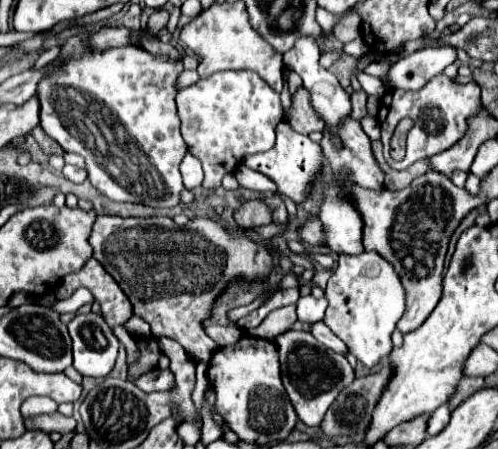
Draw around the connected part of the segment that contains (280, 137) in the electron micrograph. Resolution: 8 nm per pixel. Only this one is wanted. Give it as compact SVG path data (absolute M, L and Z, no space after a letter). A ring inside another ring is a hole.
M281 121L276 127L274 148L270 148L268 152L262 152L262 154L246 156L246 160L248 160L248 168L252 168L256 172L262 172L270 180L274 180L278 184L278 190L282 194L286 194L288 198L292 198L296 204L300 204L308 198L308 194L312 192L314 182L318 178L318 172L324 164L320 144L314 144L308 136L294 132L286 121Z

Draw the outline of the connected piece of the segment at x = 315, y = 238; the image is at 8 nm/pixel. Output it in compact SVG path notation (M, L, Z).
M310 218L308 224L300 230L302 242L312 246L322 246L322 222L318 218Z

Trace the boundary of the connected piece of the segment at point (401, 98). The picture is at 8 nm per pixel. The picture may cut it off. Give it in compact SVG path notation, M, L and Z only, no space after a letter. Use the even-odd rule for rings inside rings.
M444 74L434 76L424 88L416 92L402 92L402 90L390 90L386 96L380 100L378 108L378 122L382 128L382 144L384 144L384 158L394 170L404 170L410 164L430 158L434 154L440 154L454 146L468 130L468 118L476 116L482 108L480 102L480 86L470 82L470 84L458 84ZM402 118L412 118L414 126L410 128L406 136L406 158L402 162L394 162L388 154L390 150L390 138L396 128L396 124Z

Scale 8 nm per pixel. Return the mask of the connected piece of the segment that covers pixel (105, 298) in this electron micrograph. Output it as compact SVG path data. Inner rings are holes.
M90 258L80 272L62 278L54 288L54 294L56 298L68 298L80 286L88 288L94 294L110 328L124 324L132 316L130 300L98 260Z

